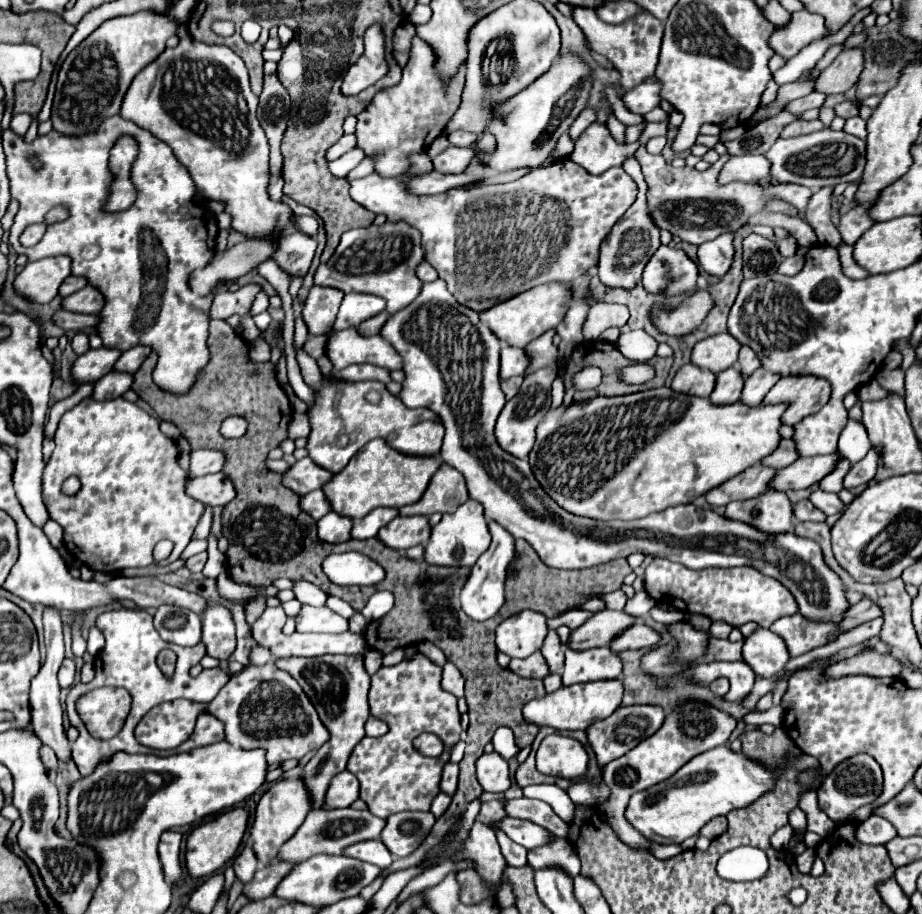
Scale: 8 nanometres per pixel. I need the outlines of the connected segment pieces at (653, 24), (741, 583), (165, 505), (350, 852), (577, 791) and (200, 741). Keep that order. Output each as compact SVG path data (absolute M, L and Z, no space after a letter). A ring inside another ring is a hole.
M574 8L574 22L582 28L592 50L606 56L614 64L614 68L620 72L620 86L624 90L634 88L636 84L640 84L642 80L654 74L658 64L664 24L656 20L652 14L644 12L638 18L634 16L622 24L606 24L594 14L592 8Z
M654 558L646 568L644 588L660 604L668 604L690 614L706 614L712 620L726 620L730 626L758 622L762 628L768 628L774 620L798 610L798 604L788 588L748 566L690 570L666 558Z
M84 398L78 406L74 406L60 418L54 442L56 448L42 476L42 496L50 518L62 526L64 546L74 558L78 558L80 562L120 562L120 566L110 568L114 572L146 564L168 566L170 562L178 560L204 514L204 504L186 496L184 484L188 476L176 462L176 444L172 438L166 438L160 432L156 418L146 414L136 404L126 402L124 398L106 402ZM70 476L76 476L82 484L80 490L72 496L60 490ZM160 540L172 540L174 550L170 558L156 562L152 550Z
M380 840L352 844L344 850L344 856L350 856L350 858L362 860L362 862L370 862L378 868L388 868L392 864L392 854L388 852L388 848Z
M582 782L582 784L572 784L568 788L568 796L572 798L574 804L594 804L594 806L600 806L608 798L608 788L604 784L594 788L592 784Z
M200 714L190 740L180 744L178 750L180 752L194 750L194 748L208 746L208 744L220 742L220 740L224 740L224 724L220 724L220 720L216 720L216 718L212 718L212 714Z

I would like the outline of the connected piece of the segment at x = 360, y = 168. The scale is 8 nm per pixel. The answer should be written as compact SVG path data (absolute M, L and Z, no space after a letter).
M364 158L354 170L350 170L348 172L348 176L344 178L344 180L354 180L354 178L362 178L362 176L368 176L368 174L372 174L374 172L374 164L372 164L372 160L370 158Z

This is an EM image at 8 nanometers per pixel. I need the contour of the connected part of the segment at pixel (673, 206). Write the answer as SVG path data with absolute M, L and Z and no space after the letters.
M668 118L663 122L647 123L638 140L640 147L634 153L635 158L642 166L644 180L648 184L648 204L650 204L652 218L656 220L656 226L660 230L666 228L674 236L680 236L682 240L700 246L702 242L708 242L708 240L712 240L724 232L734 232L740 226L744 226L748 222L748 218L762 212L762 208L772 198L780 198L780 200L784 200L784 202L788 202L788 204L792 204L804 212L808 196L812 192L800 184L776 184L776 186L760 188L760 186L752 186L752 184L732 182L732 184L720 186L716 182L716 176L718 176L724 160L728 160L728 156L722 156L720 162L709 166L708 170L698 172L696 168L688 168L688 166L674 168L674 166L666 164L660 154L658 156L648 154L646 143L653 136L666 135L669 121Z

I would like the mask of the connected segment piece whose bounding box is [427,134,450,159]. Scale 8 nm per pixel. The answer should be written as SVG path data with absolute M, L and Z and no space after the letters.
M442 134L428 147L427 153L430 155L430 158L433 159L442 153L449 145L450 142L447 139L447 135Z

